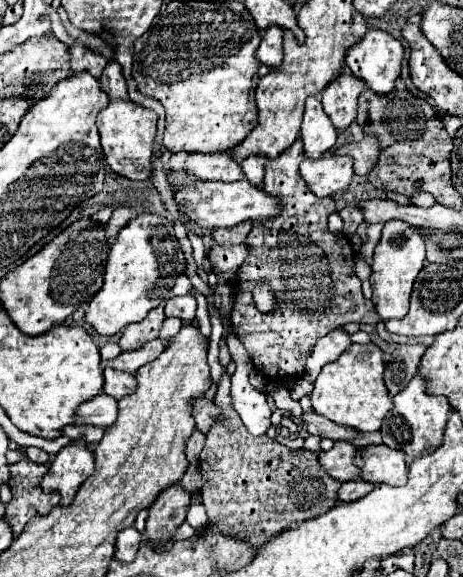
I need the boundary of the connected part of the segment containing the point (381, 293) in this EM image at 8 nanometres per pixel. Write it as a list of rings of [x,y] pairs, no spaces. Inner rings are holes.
[[[393,219],[387,221],[381,233],[381,241],[375,247],[373,263],[371,263],[371,289],[373,289],[373,303],[375,311],[381,315],[381,319],[401,319],[401,315],[407,313],[409,307],[409,295],[413,289],[413,281],[417,273],[423,269],[425,261],[425,237],[419,231],[419,227],[413,227],[405,221]]]

